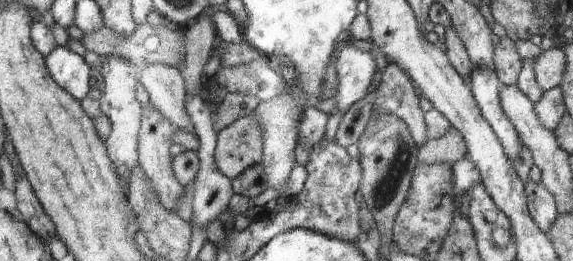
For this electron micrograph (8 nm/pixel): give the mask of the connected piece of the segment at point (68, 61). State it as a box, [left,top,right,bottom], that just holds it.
[45,46,90,100]

